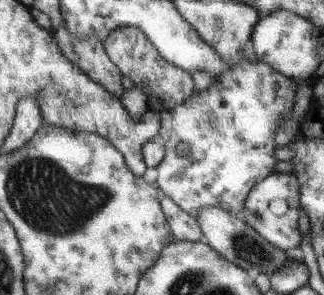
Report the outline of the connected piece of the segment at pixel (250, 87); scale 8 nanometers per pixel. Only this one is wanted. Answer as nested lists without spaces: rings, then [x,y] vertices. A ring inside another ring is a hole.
[[[244,57],[238,58],[227,71],[228,74],[224,74],[219,81],[214,81],[205,91],[192,93],[182,105],[160,112],[162,128],[158,136],[162,139],[166,154],[156,167],[156,182],[163,194],[195,219],[201,209],[207,206],[222,207],[233,215],[242,213],[248,193],[260,181],[276,172],[274,166],[279,160],[274,158],[274,134],[278,130],[281,116],[291,114],[297,84],[302,81],[290,80],[290,77],[280,74],[268,63],[260,60],[251,62]],[[180,143],[186,143],[190,147],[190,154],[179,154]]]

